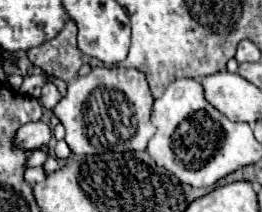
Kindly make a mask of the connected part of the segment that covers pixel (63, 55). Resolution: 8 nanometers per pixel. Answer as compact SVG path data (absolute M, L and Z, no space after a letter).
M60 32L56 38L34 46L28 50L28 58L40 66L46 74L54 74L56 78L70 82L72 78L76 78L78 68L82 64L90 64L90 66L98 66L98 60L92 56L86 56L84 52L80 52L78 44L76 44L76 34L64 34Z

